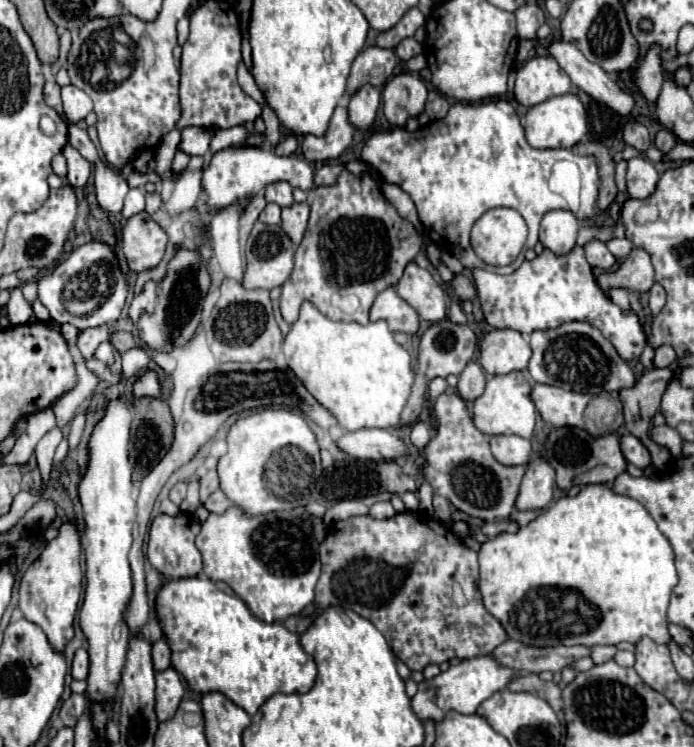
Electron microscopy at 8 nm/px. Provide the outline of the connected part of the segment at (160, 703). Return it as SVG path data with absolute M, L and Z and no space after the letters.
M166 669L156 675L156 715L158 721L166 721L178 709L178 703L184 697L184 681L174 669Z

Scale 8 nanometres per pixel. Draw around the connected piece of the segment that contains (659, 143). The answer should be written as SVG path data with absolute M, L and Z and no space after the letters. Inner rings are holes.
M660 129L660 131L656 133L656 137L654 137L654 147L658 147L662 153L670 151L674 145L676 145L676 139L674 139L674 135L672 135L668 129Z

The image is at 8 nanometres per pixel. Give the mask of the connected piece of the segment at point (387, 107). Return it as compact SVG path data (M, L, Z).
M400 73L392 77L382 91L384 115L392 125L406 125L408 117L418 117L424 111L428 89L420 75Z

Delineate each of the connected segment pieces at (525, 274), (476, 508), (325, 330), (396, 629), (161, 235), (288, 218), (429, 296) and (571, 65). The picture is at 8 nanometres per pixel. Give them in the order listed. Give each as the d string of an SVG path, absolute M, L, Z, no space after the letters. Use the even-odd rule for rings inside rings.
M574 247L568 255L556 257L544 249L534 261L524 261L512 275L496 275L484 269L474 269L478 299L488 325L496 329L516 329L530 335L536 329L556 329L568 321L586 321L600 329L624 361L634 361L646 347L646 337L636 315L624 315L612 299L598 287L592 267L584 257L582 247Z
M442 393L432 403L430 417L436 417L436 435L420 451L420 457L424 459L422 477L432 485L434 493L448 497L456 509L482 521L508 519L518 497L524 467L500 465L492 457L488 435L474 427L474 421L460 395Z
M304 301L300 317L290 325L290 331L284 337L282 351L288 367L316 401L338 419L342 429L388 429L400 421L414 373L408 351L394 341L386 321L374 321L368 325L332 321L310 301Z
M398 513L390 519L374 519L370 515L350 517L330 527L326 539L320 543L322 575L316 585L316 613L312 617L288 617L284 625L296 633L304 633L316 615L328 605L340 605L366 617L386 637L392 653L402 659L412 671L422 671L430 663L444 663L452 657L468 659L492 653L508 637L494 619L476 589L478 555L454 537L448 527L434 527L434 521L420 513Z
M142 211L126 219L120 233L120 243L128 259L128 267L132 271L144 271L160 263L168 237L162 227L146 211Z
M294 203L292 207L282 209L282 229L284 229L284 233L288 233L294 247L304 237L306 223L308 223L308 213L310 213L308 203Z
M414 261L404 269L404 275L396 285L396 293L408 301L408 305L412 305L424 321L436 323L446 317L446 293L436 283L432 273L418 267Z
M552 41L548 45L550 55L558 61L558 65L568 73L572 83L592 95L594 99L606 103L620 115L628 115L634 107L632 95L622 91L614 81L608 79L606 71L600 69L600 65L588 61L576 45L568 41Z

